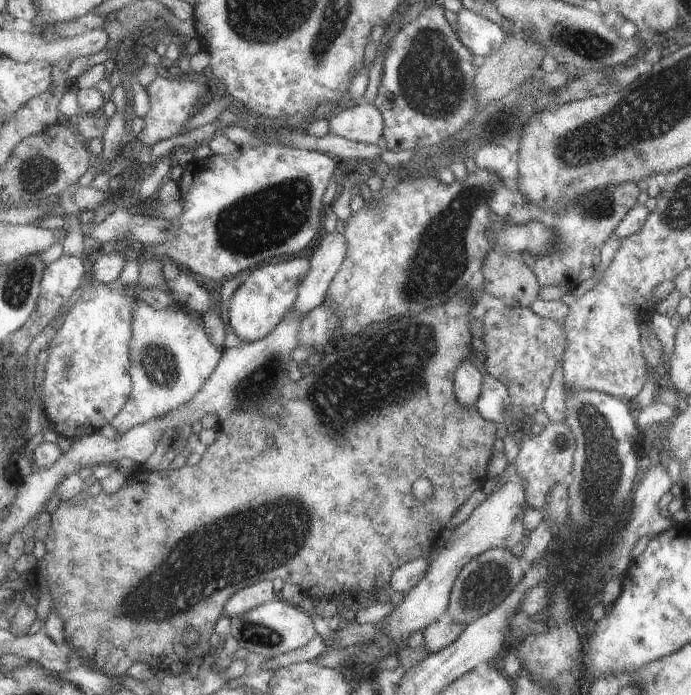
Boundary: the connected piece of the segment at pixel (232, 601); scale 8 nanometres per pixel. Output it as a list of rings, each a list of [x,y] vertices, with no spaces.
[[[263,580],[263,582],[257,582],[257,584],[251,584],[239,592],[235,592],[225,604],[223,604],[223,614],[229,618],[233,614],[245,614],[247,610],[251,610],[253,606],[259,606],[263,602],[269,602],[275,594],[273,590],[273,582],[269,580]]]

